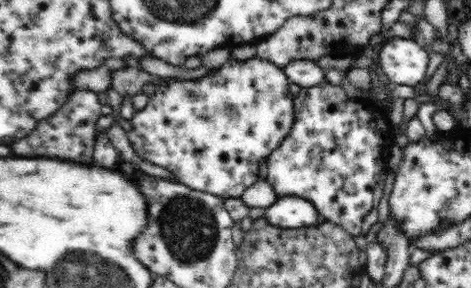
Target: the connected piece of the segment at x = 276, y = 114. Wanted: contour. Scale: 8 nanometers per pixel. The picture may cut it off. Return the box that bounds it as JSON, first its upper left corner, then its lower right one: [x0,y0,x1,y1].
[127,57,295,198]

